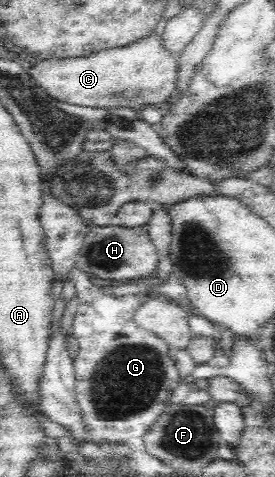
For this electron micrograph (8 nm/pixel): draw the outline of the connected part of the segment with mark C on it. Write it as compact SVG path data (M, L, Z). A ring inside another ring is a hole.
M157 29L150 36L118 50L110 48L90 56L42 60L34 68L29 66L28 73L31 80L58 102L81 107L132 109L141 116L142 110L158 107L168 100L170 94L174 92L178 78L178 57L164 48L161 34L161 30Z

